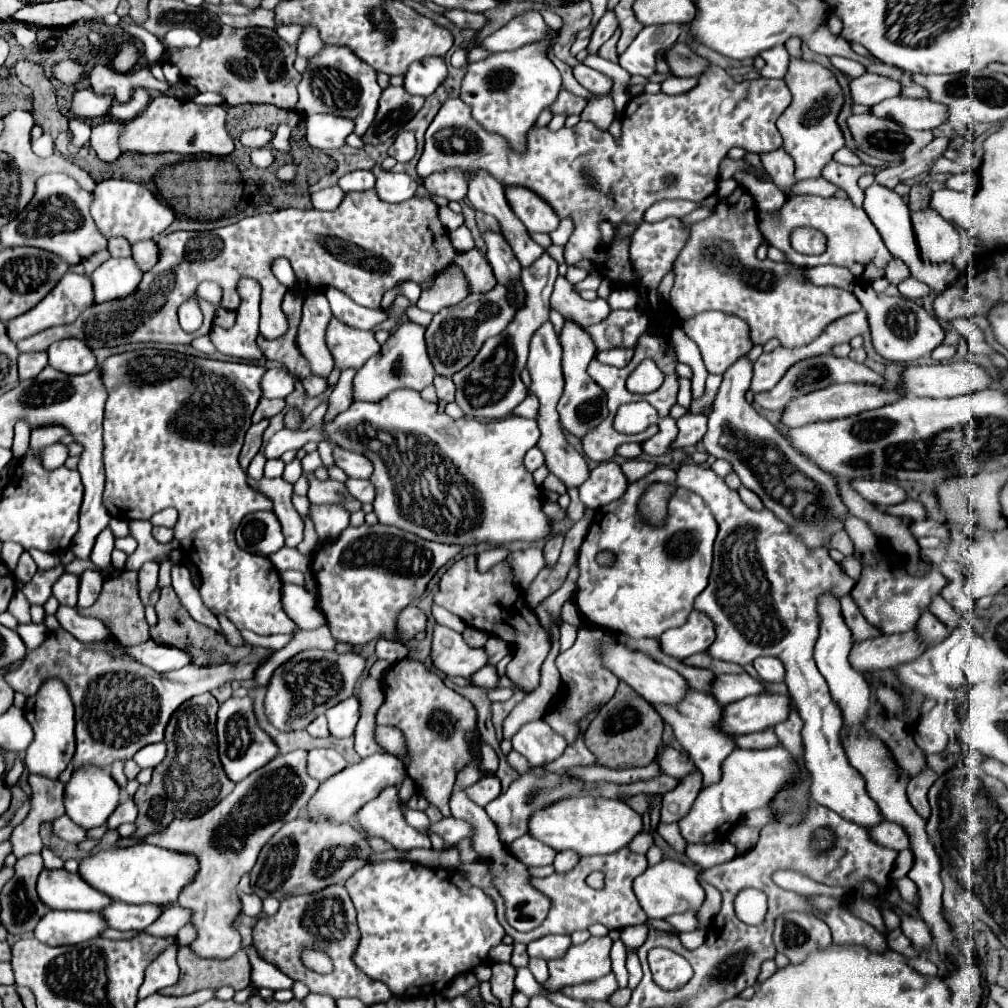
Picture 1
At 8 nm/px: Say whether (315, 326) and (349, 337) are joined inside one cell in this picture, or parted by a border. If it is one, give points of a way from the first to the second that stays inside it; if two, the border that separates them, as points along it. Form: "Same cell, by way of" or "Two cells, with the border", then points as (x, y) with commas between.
Two cells, with the border (332, 318), (325, 332), (325, 344), (327, 345), (327, 348), (329, 349), (331, 356), (333, 357), (334, 369)

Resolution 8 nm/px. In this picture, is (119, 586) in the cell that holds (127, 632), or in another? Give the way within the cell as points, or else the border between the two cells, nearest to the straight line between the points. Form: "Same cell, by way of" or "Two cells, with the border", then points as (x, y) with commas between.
Same cell, by way of (122, 611)

